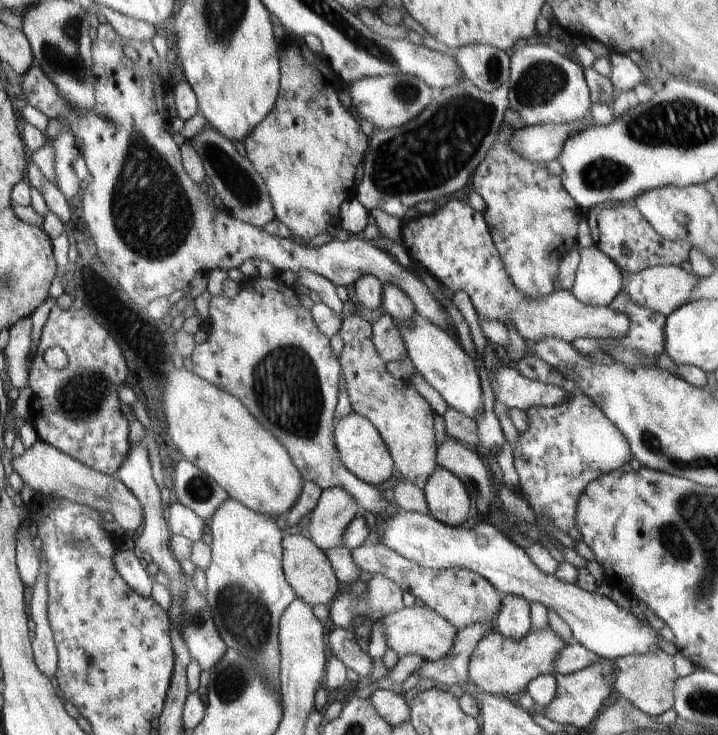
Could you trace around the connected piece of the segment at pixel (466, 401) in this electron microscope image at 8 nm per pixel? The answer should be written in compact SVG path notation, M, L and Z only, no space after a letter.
M414 312L414 316L406 322L396 320L391 316L394 326L398 326L402 342L406 346L407 356L420 372L422 378L440 393L446 404L454 410L458 410L462 416L477 422L484 414L482 391L480 389L480 378L474 367L474 360L466 354L461 344L454 339L454 334L442 330L436 324L432 324L422 314Z

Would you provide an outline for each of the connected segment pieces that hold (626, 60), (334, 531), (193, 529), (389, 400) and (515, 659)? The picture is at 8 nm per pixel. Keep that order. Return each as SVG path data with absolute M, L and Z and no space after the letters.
M613 52L609 58L612 64L610 80L617 93L621 91L633 91L634 88L645 81L640 66L636 65L626 53Z
M340 486L323 489L316 508L312 510L309 532L320 550L342 547L344 530L356 515L361 514L358 502Z
M172 500L168 508L169 531L171 534L177 534L192 540L193 543L202 541L202 536L208 529L208 523L205 523L198 515L189 508Z
M359 314L346 316L338 334L344 342L338 358L352 410L364 416L380 433L392 457L395 470L408 482L424 490L426 481L437 469L437 445L434 436L434 416L430 404L405 379L398 379L388 370L372 342L372 327Z
M493 628L478 642L478 646L470 655L468 672L472 681L482 692L488 694L516 696L524 693L531 680L543 674L554 674L556 658L567 646L552 628L546 630L530 630L524 638L512 640L502 636Z

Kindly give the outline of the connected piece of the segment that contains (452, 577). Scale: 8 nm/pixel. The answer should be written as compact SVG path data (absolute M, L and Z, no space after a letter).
M362 544L351 550L350 556L354 564L368 572L368 574L383 574L396 582L403 592L413 594L417 602L428 606L436 614L440 614L446 622L450 622L454 628L460 630L476 622L493 622L494 616L500 610L502 593L490 584L486 578L473 570L452 568L432 570L422 568L416 562L410 562L396 554L394 550L386 548L384 544Z

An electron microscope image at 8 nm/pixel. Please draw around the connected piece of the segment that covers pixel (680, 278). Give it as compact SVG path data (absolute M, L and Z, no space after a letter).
M660 265L642 270L642 272L634 274L632 278L628 278L623 290L634 304L667 317L672 311L678 310L693 300L692 290L698 286L698 282L700 282L698 276L684 271L682 267Z

